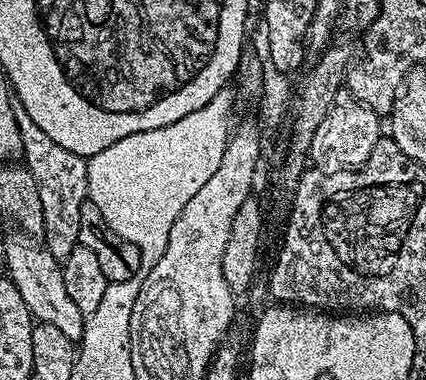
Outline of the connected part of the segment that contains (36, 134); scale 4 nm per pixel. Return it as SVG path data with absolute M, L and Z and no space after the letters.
M17 111L16 121L22 138L23 163L31 170L34 182L38 185L38 198L42 198L42 243L55 260L63 262L70 258L70 250L77 248L80 242L78 222L82 218L82 206L88 200L88 161L85 157L58 146L54 138L48 137L35 124L30 114Z

